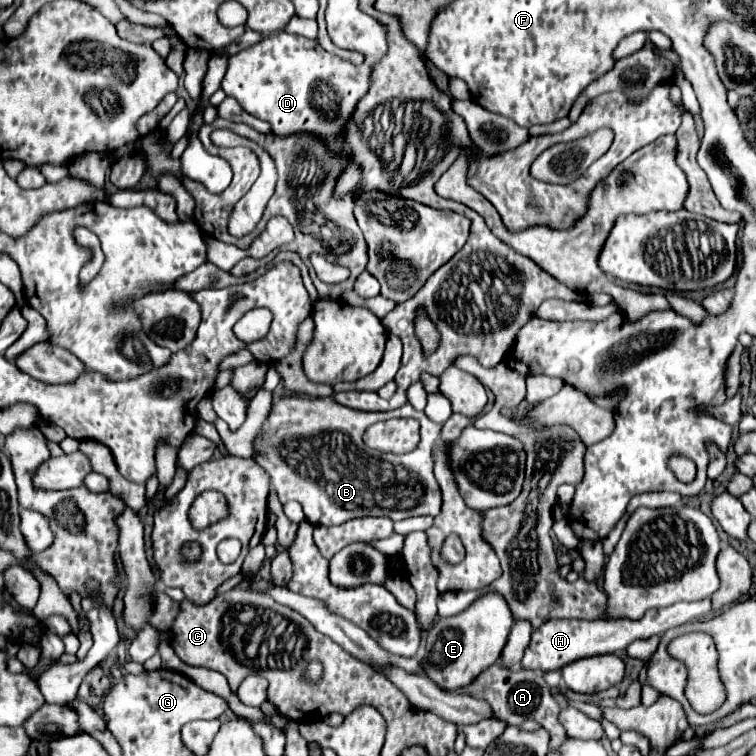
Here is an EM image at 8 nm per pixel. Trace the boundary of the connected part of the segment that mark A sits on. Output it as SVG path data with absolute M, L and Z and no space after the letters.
M492 665L490 669L480 673L468 687L458 689L456 693L468 693L468 695L474 695L478 699L488 701L492 711L494 711L494 715L498 719L506 721L508 725L520 725L526 719L538 721L550 733L550 747L552 749L560 747L568 739L566 731L558 723L560 703L554 697L552 689L546 685L544 677L540 673L536 673L536 671L528 671L528 669L504 669L504 667Z

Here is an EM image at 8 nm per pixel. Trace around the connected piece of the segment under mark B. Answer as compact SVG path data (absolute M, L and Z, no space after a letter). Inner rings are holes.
M334 395L282 397L274 403L254 447L256 461L270 475L280 503L298 501L312 525L342 525L366 515L402 521L416 515L438 515L442 507L442 493L432 471L432 449L440 431L442 425L430 421L424 411L416 411L410 403L394 411L362 413L338 405ZM392 417L416 417L422 423L422 449L394 455L364 445L364 431L372 423Z

